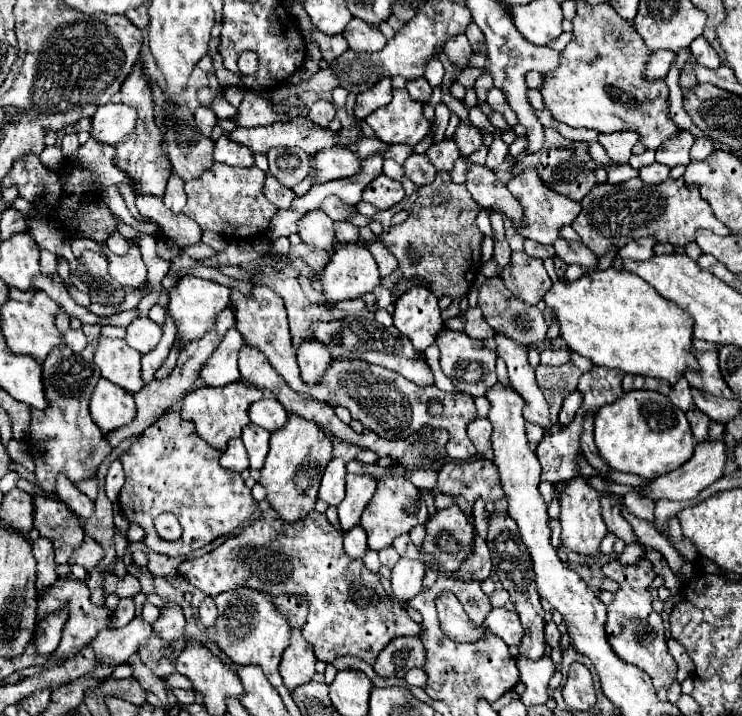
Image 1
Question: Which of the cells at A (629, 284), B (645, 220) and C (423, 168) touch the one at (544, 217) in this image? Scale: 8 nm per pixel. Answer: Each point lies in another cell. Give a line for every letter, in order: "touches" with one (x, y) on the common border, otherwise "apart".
A: apart
B: touches (578, 213)
C: apart

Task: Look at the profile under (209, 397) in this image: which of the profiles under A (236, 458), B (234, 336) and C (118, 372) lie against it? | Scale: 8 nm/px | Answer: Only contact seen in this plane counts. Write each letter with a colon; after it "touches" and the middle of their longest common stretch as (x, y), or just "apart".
A: touches (228, 440)
B: touches (222, 385)
C: apart

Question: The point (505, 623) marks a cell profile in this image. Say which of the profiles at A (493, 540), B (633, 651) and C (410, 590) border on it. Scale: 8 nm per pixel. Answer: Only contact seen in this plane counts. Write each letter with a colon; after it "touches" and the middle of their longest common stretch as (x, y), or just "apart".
A: touches (522, 627)
B: apart
C: apart

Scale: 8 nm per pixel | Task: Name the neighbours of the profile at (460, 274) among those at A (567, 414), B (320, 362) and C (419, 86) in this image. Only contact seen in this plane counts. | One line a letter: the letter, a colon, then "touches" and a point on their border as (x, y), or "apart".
A: apart
B: apart
C: apart

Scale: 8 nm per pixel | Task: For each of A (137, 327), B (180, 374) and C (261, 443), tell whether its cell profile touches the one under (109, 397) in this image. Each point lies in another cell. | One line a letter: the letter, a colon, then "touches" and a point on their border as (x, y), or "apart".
A: apart
B: touches (131, 421)
C: apart

